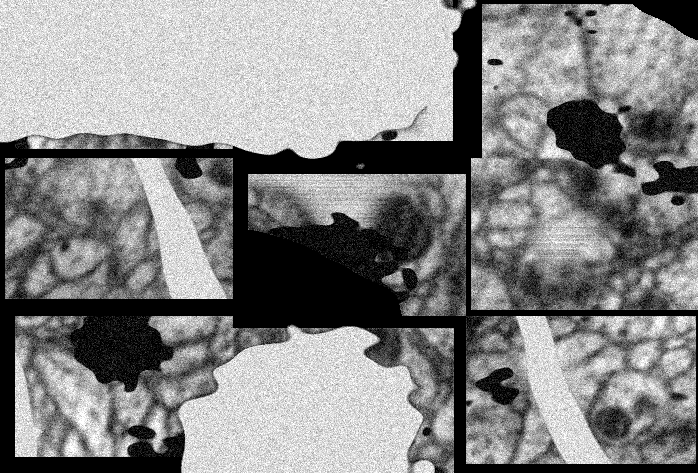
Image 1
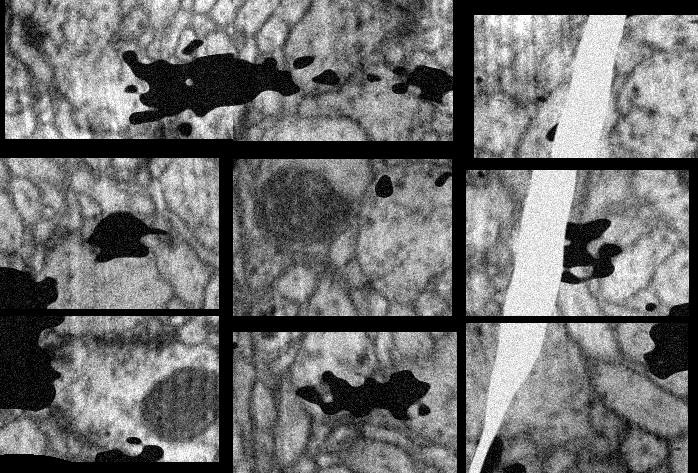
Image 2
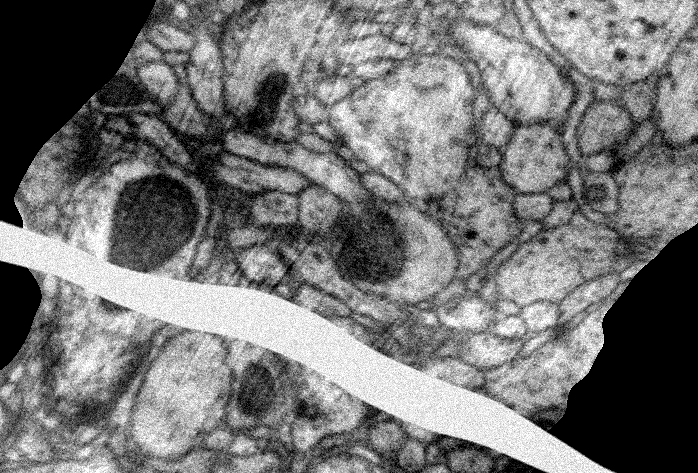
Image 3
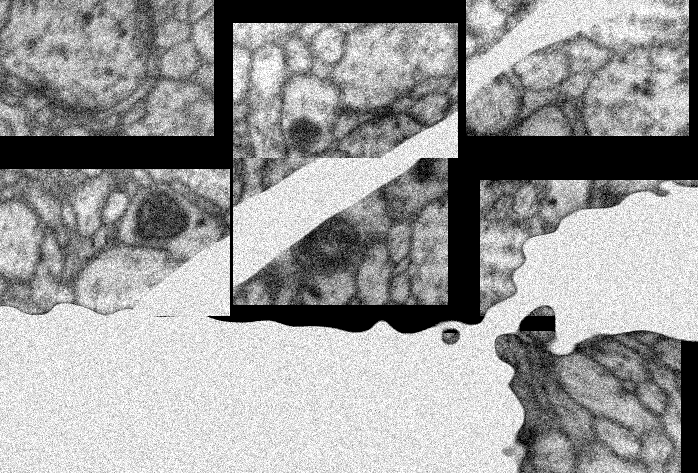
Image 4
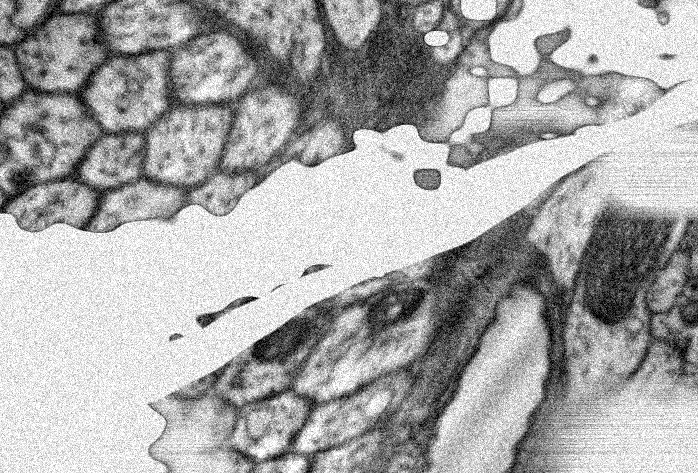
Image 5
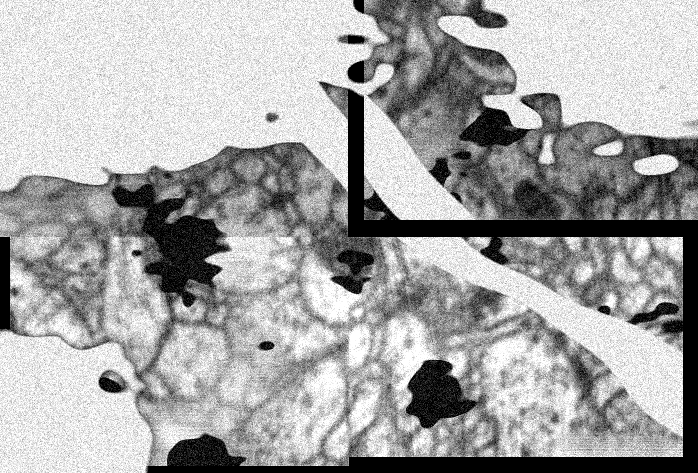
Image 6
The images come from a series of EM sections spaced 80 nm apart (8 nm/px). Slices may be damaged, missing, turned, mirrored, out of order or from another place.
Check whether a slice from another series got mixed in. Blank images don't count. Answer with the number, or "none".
5

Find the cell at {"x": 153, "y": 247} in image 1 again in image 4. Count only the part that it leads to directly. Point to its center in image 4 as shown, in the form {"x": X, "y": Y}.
{"x": 398, "y": 238}

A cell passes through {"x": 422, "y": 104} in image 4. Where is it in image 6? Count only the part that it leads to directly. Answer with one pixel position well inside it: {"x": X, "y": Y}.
{"x": 232, "y": 386}

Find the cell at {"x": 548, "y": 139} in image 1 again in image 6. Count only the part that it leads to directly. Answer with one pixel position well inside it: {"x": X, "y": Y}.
{"x": 190, "y": 358}

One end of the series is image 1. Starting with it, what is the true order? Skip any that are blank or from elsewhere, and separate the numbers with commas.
1, 4, 3, 6, 2

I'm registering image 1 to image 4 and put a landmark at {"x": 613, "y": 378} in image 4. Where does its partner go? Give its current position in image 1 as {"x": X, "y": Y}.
{"x": 113, "y": 418}

